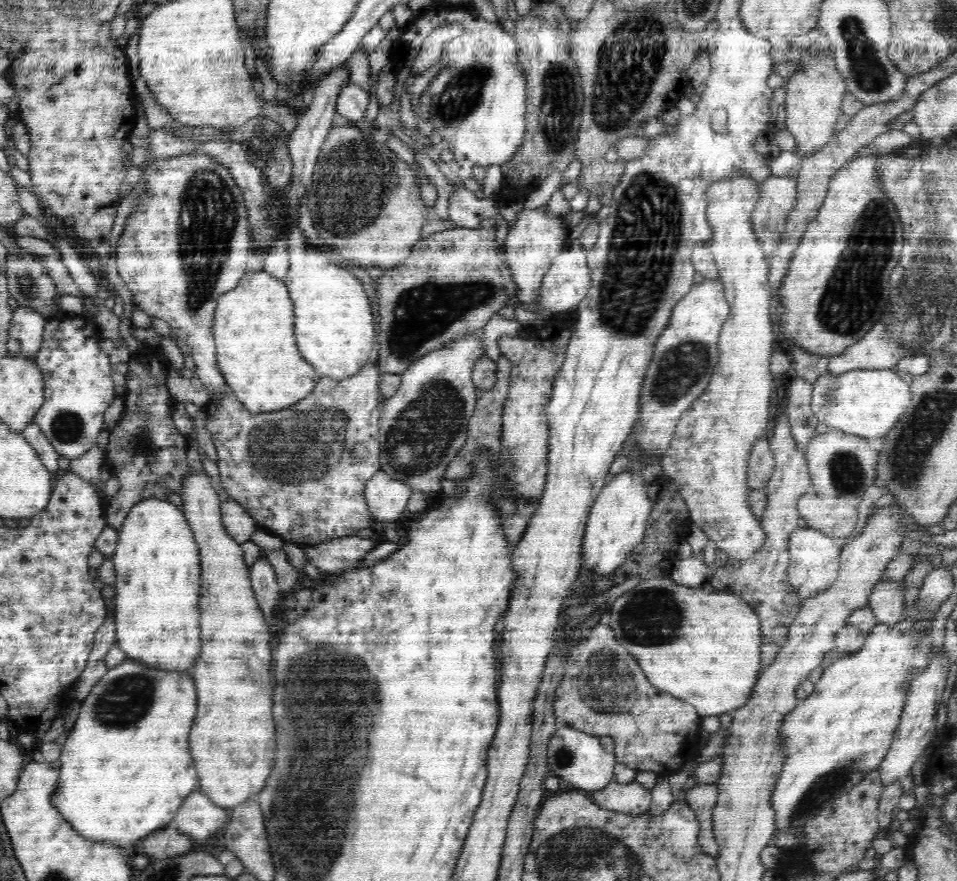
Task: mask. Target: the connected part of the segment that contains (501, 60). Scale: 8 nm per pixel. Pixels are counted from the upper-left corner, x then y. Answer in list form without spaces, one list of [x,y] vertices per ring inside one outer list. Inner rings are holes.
[[[469,5],[462,10],[451,10],[447,6],[434,6],[424,14],[417,16],[407,26],[410,32],[430,34],[435,28],[444,24],[459,24],[463,33],[443,48],[439,62],[442,64],[440,72],[429,82],[425,90],[425,102],[427,108],[425,117],[432,127],[433,133],[442,137],[440,145],[417,147],[416,153],[424,153],[428,159],[432,159],[440,168],[442,175],[450,185],[464,184],[471,179],[474,166],[489,168],[495,164],[501,165],[512,159],[525,136],[526,126],[526,79],[523,75],[521,64],[518,60],[517,42],[512,35],[503,29],[500,22],[487,22],[478,14],[474,6]],[[444,150],[450,150],[454,159],[444,162],[440,155]]]

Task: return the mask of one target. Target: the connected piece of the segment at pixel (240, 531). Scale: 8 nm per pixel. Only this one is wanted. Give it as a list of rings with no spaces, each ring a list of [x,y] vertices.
[[[232,498],[221,502],[220,512],[225,531],[240,544],[250,541],[252,533],[259,527],[252,515]]]

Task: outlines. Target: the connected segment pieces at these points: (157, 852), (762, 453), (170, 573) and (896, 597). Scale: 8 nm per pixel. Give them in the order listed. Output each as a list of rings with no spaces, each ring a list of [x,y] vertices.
[[[173,823],[152,832],[140,842],[138,851],[150,859],[160,860],[170,856],[180,856],[192,852],[192,839],[182,834]]]
[[[762,435],[752,445],[748,462],[747,483],[749,488],[764,489],[775,467],[773,452],[765,435]]]
[[[148,498],[132,506],[119,530],[116,550],[111,559],[116,575],[115,643],[126,658],[148,667],[168,671],[190,670],[203,646],[199,612],[201,560],[199,545],[183,512],[170,501],[157,498]]]
[[[882,581],[872,589],[868,600],[878,623],[892,629],[904,619],[904,582]]]

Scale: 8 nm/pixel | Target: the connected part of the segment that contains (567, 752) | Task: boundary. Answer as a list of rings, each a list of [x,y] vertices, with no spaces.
[[[560,726],[550,738],[547,748],[547,766],[550,774],[564,778],[575,787],[587,791],[602,790],[614,778],[614,768],[617,764],[615,753],[607,752],[600,744],[600,739],[572,727]]]

